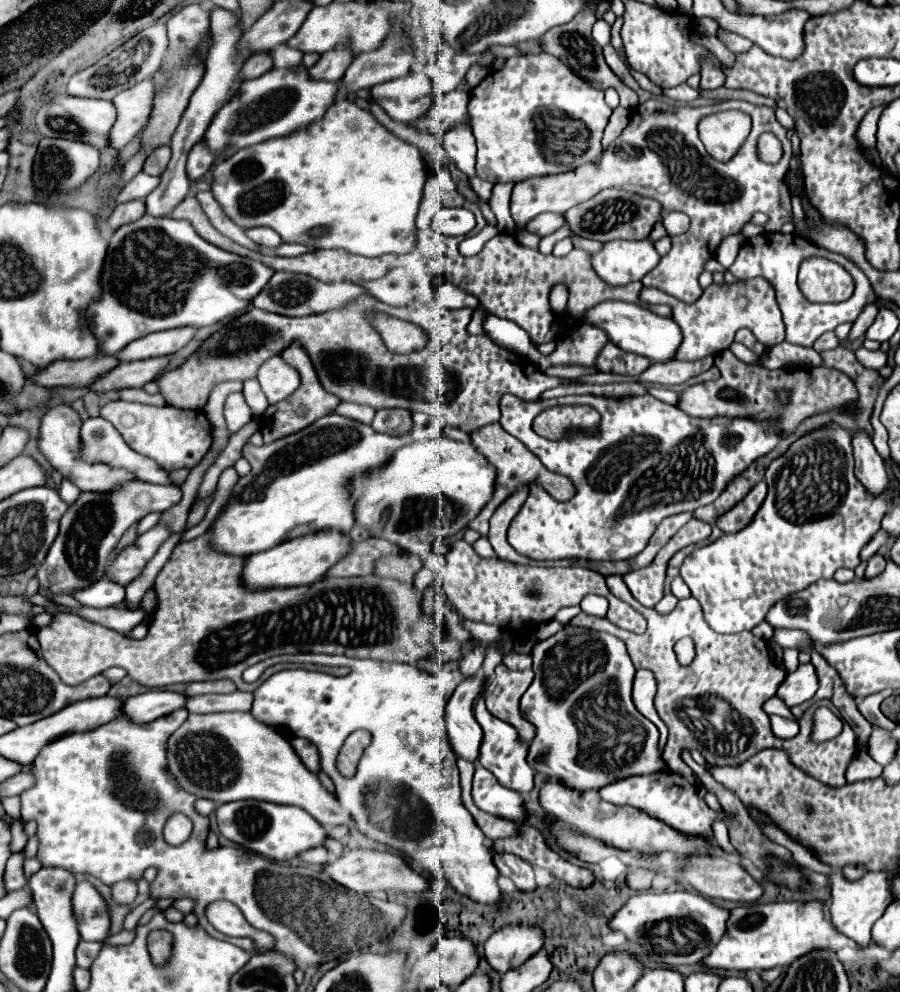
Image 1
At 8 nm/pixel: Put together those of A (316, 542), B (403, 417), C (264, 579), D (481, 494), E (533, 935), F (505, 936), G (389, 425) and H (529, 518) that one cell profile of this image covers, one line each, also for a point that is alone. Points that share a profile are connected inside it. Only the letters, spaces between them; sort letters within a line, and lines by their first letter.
A C
B G
D
E F
H

